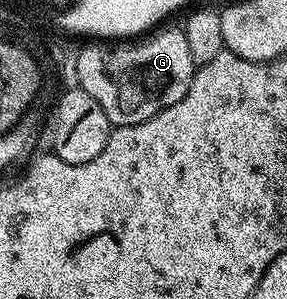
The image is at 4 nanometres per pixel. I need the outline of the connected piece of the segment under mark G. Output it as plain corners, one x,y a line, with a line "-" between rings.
181,28
162,30
142,40
87,46
76,56
75,78
79,81
76,82
78,89
89,92
89,96
93,96
93,100
97,100
101,108
105,108
105,116
111,121
112,127
141,124
141,120
149,120
149,116
157,116
157,112
177,104
183,99
185,92
189,92
189,84
197,69
193,52
189,52
189,40
185,40
185,32

